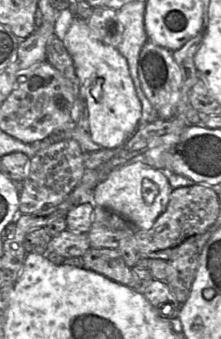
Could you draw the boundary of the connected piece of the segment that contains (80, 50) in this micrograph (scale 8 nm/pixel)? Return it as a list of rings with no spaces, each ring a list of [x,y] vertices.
[[[74,16],[61,40],[70,55],[78,79],[79,97],[87,108],[89,134],[106,149],[122,146],[140,125],[141,102],[136,94],[128,63],[117,48],[101,42],[87,24]]]

